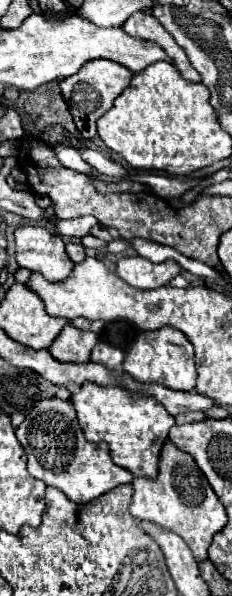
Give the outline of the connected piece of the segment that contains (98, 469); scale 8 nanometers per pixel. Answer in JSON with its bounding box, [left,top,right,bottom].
[16,396,132,504]

